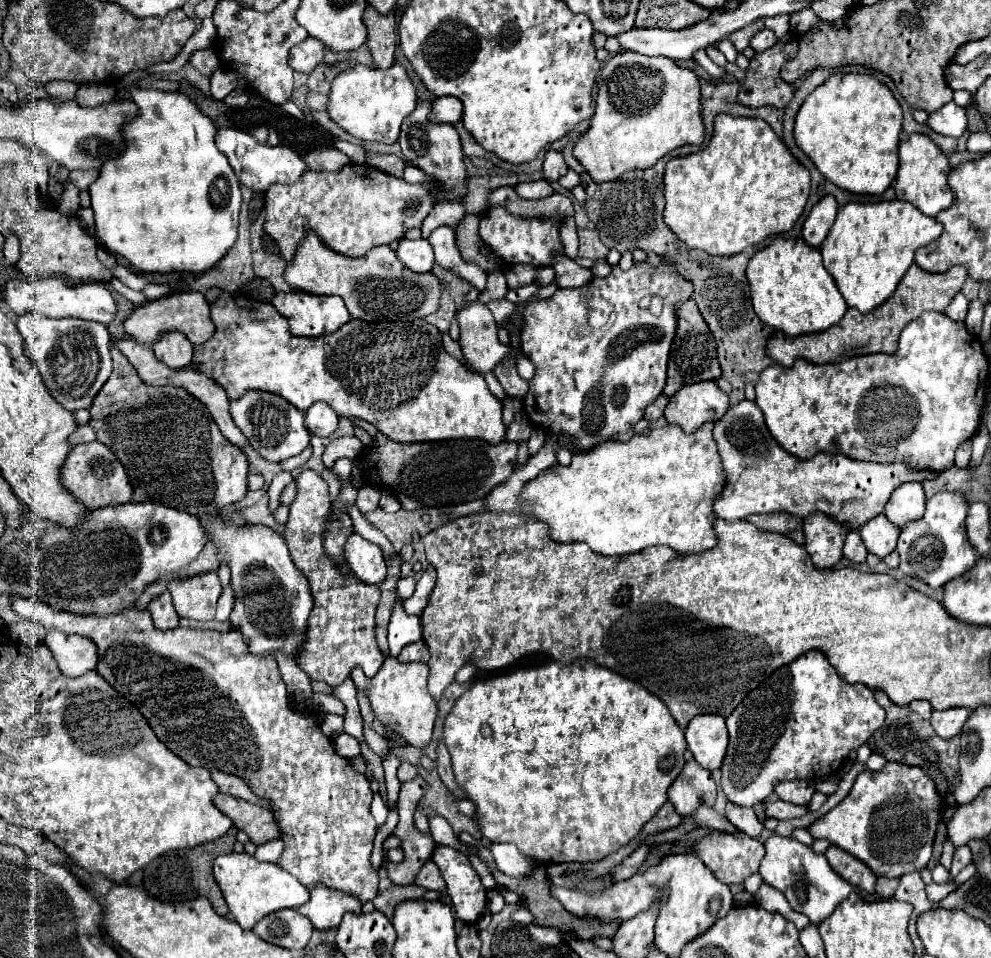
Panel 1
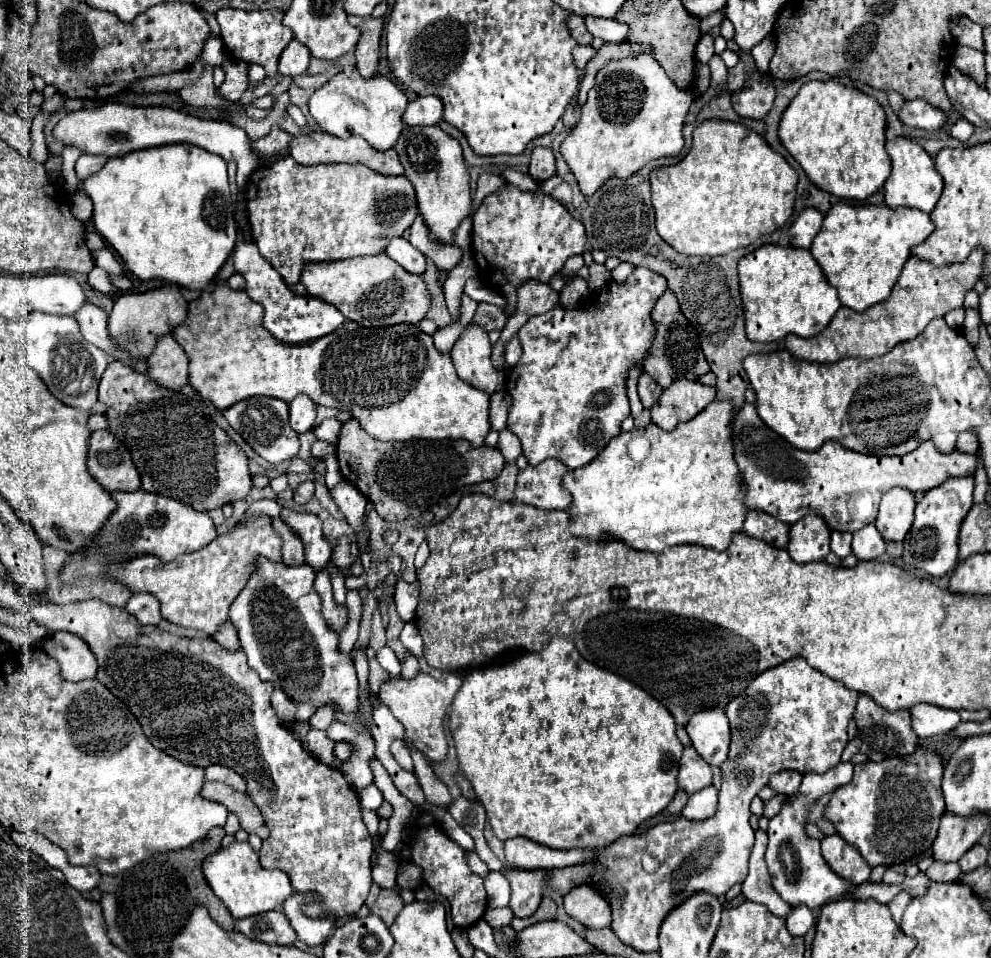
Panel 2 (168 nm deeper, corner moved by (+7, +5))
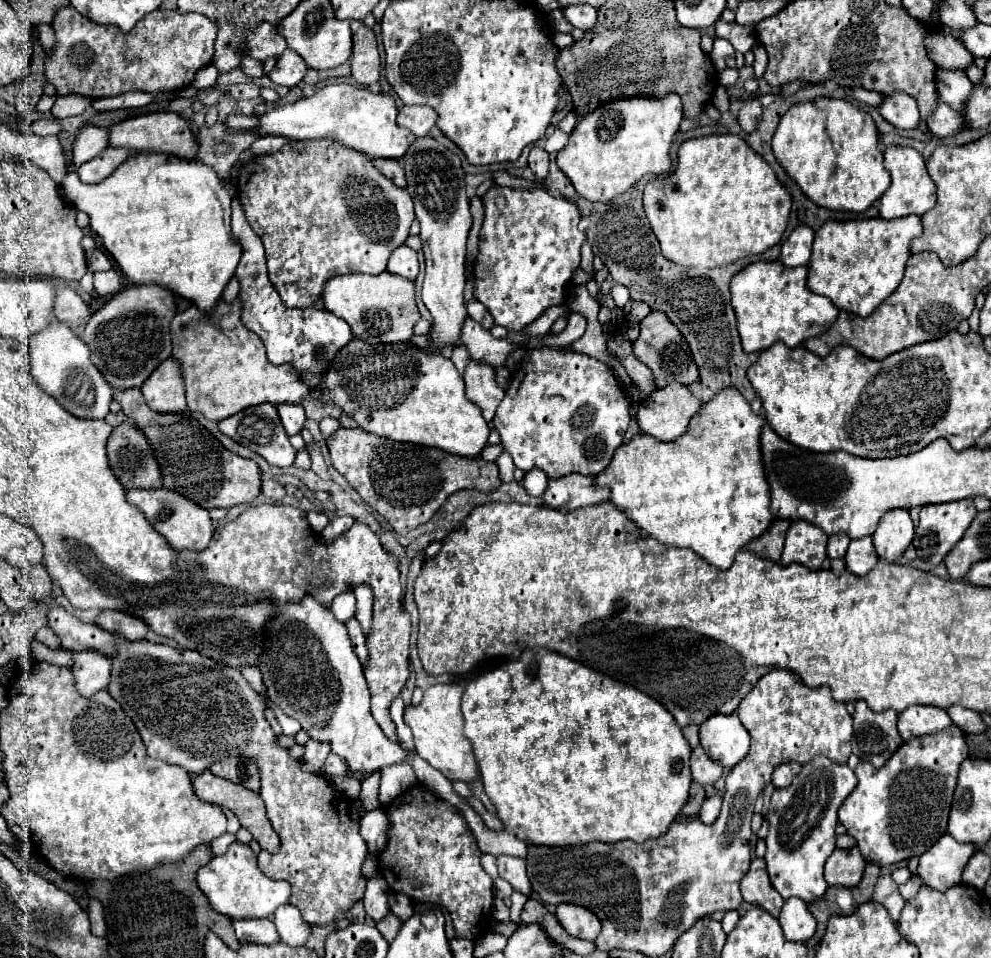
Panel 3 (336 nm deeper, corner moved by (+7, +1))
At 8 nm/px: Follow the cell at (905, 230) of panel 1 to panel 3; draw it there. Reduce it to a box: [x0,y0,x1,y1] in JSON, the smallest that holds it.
[806,214,922,316]

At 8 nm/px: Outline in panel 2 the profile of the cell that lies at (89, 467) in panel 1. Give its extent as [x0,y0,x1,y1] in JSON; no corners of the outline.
[86,430,140,494]

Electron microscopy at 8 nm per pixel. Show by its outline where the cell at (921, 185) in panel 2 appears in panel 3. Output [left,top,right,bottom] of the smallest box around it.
[880,146,936,220]

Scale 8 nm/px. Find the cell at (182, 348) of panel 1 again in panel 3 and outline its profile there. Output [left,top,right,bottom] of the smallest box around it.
[142,358,186,412]

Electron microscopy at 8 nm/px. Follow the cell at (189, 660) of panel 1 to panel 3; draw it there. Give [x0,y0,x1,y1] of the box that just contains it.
[108,634,368,926]

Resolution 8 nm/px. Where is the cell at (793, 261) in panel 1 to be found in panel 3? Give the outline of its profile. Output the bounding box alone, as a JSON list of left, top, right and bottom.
[730,262,838,354]

